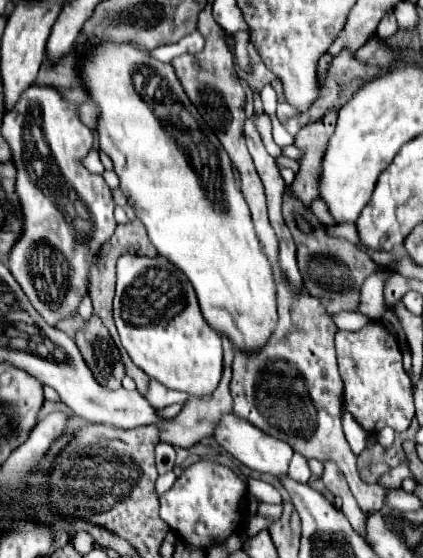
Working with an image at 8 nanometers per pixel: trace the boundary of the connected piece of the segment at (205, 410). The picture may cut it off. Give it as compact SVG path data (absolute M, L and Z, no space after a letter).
M223 339L223 349L225 349L225 369L223 369L223 377L221 377L221 383L219 387L213 391L213 397L211 401L201 401L197 397L189 397L187 399L187 405L183 407L183 411L173 417L173 419L165 419L159 423L159 429L161 429L161 443L169 443L173 447L181 447L181 449L191 449L195 443L199 443L201 439L209 437L215 429L213 423L217 423L217 419L225 413L231 411L231 405L233 405L233 399L231 399L231 393L229 393L229 381L231 381L231 363L233 363L233 345Z

